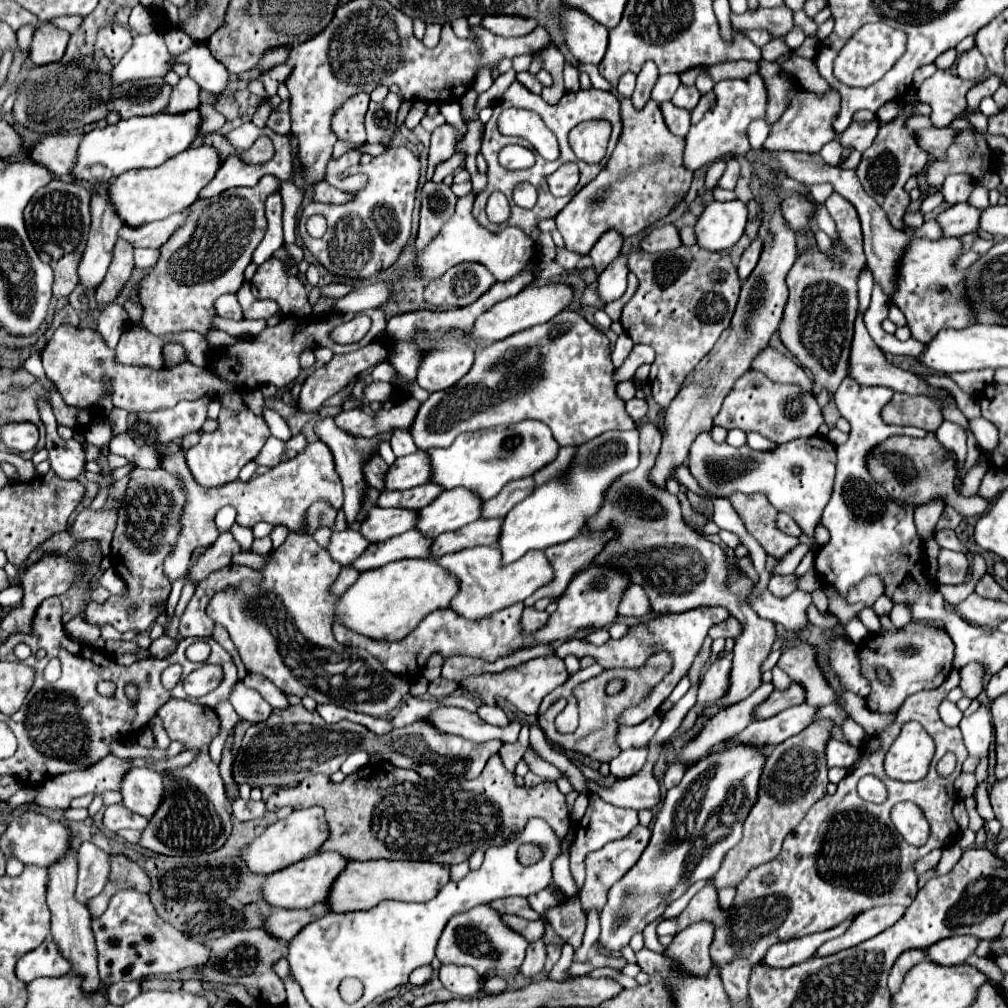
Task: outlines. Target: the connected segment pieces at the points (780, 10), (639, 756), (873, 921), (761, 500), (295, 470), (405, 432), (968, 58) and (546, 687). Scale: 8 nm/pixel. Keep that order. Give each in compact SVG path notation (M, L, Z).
M759 7L757 11L745 11L743 15L731 15L733 29L765 29L773 39L783 39L793 29L793 11L789 7Z
M647 749L623 751L619 757L615 757L611 761L611 775L615 775L615 777L631 777L631 775L635 775L643 767L645 755L647 755Z
M901 905L873 907L873 909L857 915L855 921L851 923L851 927L841 937L825 941L815 951L815 955L827 957L827 955L833 955L837 951L855 947L857 943L863 943L865 939L871 939L873 935L879 935L881 931L885 931L887 927L891 927L893 923L897 923L897 919L901 919L903 913L905 913L905 907L901 907Z
M735 491L729 495L729 501L741 515L747 531L759 541L767 555L781 559L793 547L799 545L797 537L785 535L777 527L777 509L769 503L769 499L763 493L745 495Z
M143 417L135 423L131 431L127 431L131 439L141 437L147 445L153 445L157 451L161 451L161 467L175 475L181 481L181 487L185 491L185 505L179 517L181 531L179 539L165 557L165 575L173 583L179 577L185 577L187 567L189 567L189 555L197 547L209 547L217 537L217 527L215 527L215 515L221 507L233 505L237 511L237 523L243 527L253 527L259 521L269 521L275 525L285 525L289 531L301 533L305 529L305 513L315 501L327 501L333 509L341 509L343 505L343 489L341 489L341 479L333 467L333 455L329 455L329 449L317 441L307 445L305 451L301 451L295 459L289 459L281 463L279 467L269 469L265 475L259 475L251 481L229 481L219 487L201 487L193 473L187 467L185 461L185 451L181 443L161 443L157 441L157 427L147 423Z
M393 429L391 447L393 447L397 457L405 457L405 455L417 451L417 445L413 443L413 437L411 437L409 429Z
M973 47L973 49L959 55L959 59L957 59L957 75L961 79L977 79L977 77L983 75L983 71L985 71L985 59L977 51L977 47Z
M549 655L549 657L535 657L519 667L505 669L503 673L497 673L497 675L481 675L481 677L463 679L461 685L465 691L473 693L475 697L481 697L483 701L489 701L495 697L505 697L519 711L523 711L527 715L537 715L537 709L539 709L539 703L543 701L543 697L547 693L551 693L555 687L563 685L567 679L569 679L569 673L565 669L565 663L557 655Z

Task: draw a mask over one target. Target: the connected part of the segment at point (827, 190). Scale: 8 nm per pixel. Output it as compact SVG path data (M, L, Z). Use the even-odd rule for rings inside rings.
M825 183L825 185L813 185L813 187L809 187L809 193L813 195L815 201L825 203L825 199L833 193L833 187L829 183Z

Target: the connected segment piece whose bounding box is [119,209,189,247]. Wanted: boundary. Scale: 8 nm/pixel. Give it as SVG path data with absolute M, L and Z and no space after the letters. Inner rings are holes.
M183 209L163 221L153 221L145 227L121 227L119 237L129 239L129 243L133 243L133 247L161 247L167 243L167 239L187 221L189 217L189 209Z

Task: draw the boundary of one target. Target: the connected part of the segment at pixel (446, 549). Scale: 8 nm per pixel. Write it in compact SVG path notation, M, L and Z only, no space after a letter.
M479 519L457 531L443 533L431 543L431 559L477 545L497 545L497 531L501 531L501 519Z

